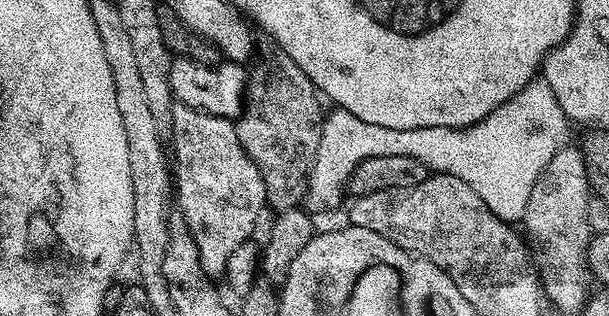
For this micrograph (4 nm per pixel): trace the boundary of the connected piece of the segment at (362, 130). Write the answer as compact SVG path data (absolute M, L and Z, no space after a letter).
M535 78L523 90L519 90L507 102L503 102L487 118L479 123L472 124L470 128L448 128L447 126L435 126L423 130L387 130L387 126L375 126L371 122L363 122L355 118L347 110L334 107L333 113L326 115L321 122L319 134L319 150L315 150L315 162L311 166L309 185L305 191L304 207L310 213L329 212L341 204L341 191L346 191L349 178L359 162L376 156L394 156L395 154L407 154L407 158L419 158L423 166L429 168L430 173L444 174L446 176L458 176L483 198L483 202L490 208L500 220L517 222L522 219L527 210L527 198L531 198L531 186L539 178L539 174L555 158L559 149L570 143L569 128L571 122L563 114L563 106L559 106L559 98L555 98L555 90L544 78Z

